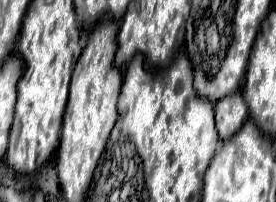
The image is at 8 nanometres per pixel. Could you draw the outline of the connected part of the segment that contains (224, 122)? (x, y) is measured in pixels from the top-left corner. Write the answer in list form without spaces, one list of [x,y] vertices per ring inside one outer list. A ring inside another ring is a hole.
[[[241,91],[223,97],[219,103],[215,103],[215,121],[221,141],[231,139],[235,131],[245,123],[247,119],[247,103],[241,95]]]

